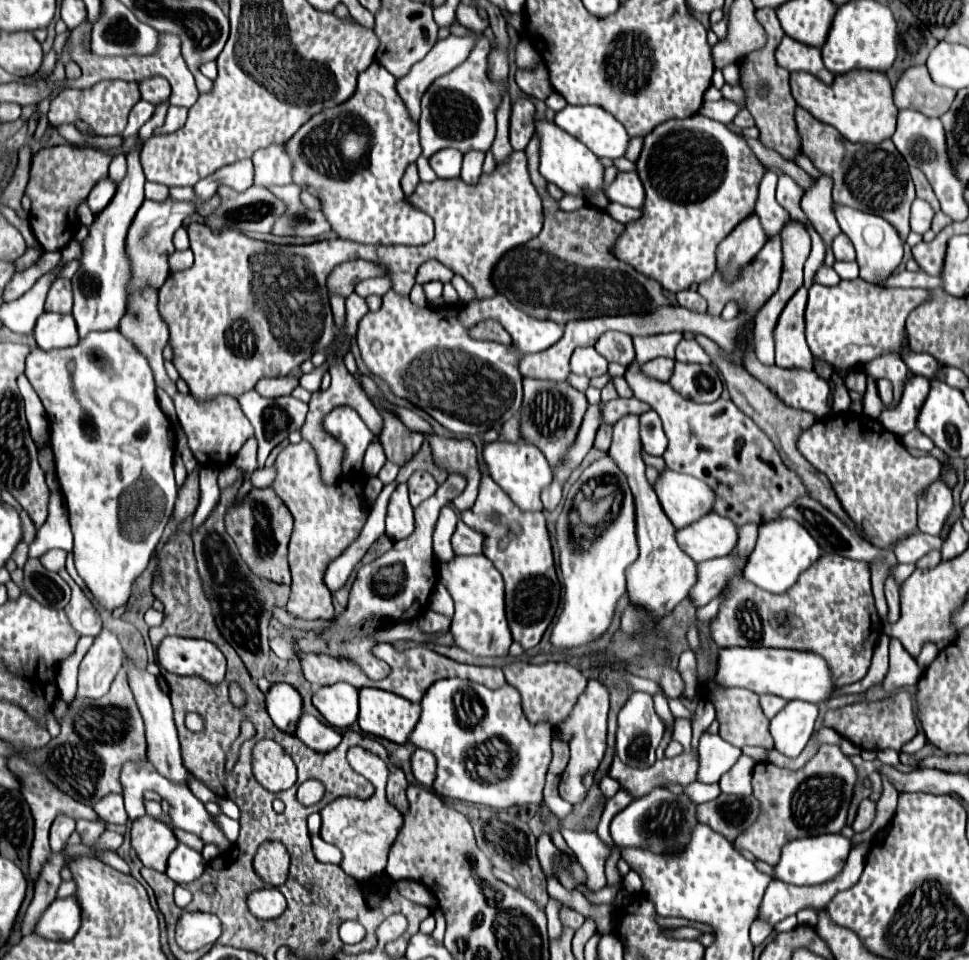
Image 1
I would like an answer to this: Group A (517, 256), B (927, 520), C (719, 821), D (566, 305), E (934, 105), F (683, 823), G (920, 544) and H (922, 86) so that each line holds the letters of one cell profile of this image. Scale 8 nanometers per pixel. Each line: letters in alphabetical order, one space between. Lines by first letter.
A D
B
C
E H
F
G

